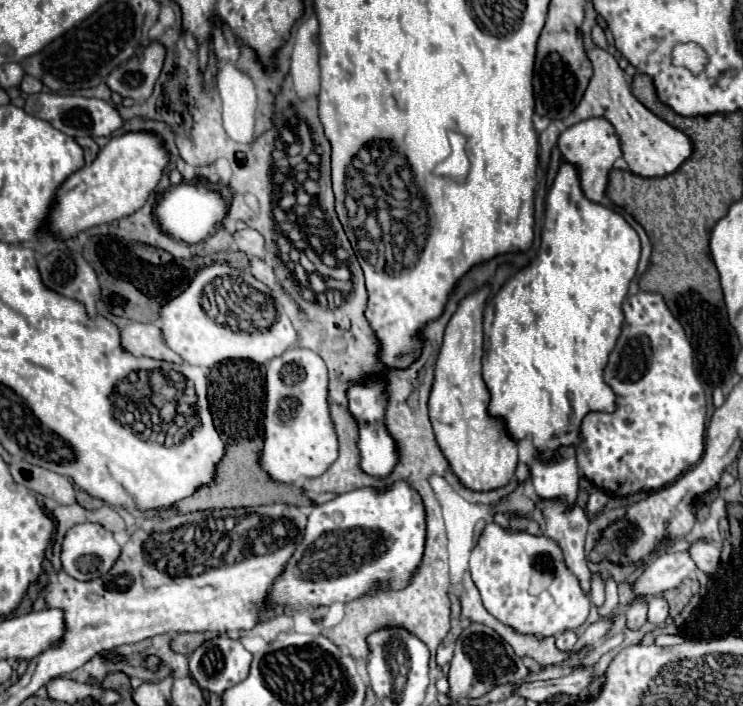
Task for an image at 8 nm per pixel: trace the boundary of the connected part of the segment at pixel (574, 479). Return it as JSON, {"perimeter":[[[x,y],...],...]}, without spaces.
{"perimeter":[[[562,448],[554,462],[534,460],[532,484],[536,498],[562,498],[566,506],[576,506],[578,496],[578,464],[572,448]]]}

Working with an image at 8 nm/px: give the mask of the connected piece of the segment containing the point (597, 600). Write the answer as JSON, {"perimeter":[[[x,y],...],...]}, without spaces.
{"perimeter":[[[598,574],[596,576],[592,576],[592,604],[596,606],[596,608],[600,608],[602,604],[604,604],[604,584],[600,582],[600,578],[598,578]]]}

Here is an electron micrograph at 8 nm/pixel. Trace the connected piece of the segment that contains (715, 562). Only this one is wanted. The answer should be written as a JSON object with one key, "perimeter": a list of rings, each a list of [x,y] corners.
{"perimeter":[[[696,542],[690,548],[692,560],[696,566],[708,576],[714,578],[720,570],[720,546],[718,544],[706,544],[706,542]]]}

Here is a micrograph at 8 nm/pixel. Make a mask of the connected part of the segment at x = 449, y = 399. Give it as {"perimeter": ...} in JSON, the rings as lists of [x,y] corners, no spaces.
{"perimeter":[[[488,288],[480,290],[474,296],[468,296],[460,302],[458,310],[450,318],[444,334],[444,342],[436,360],[436,378],[430,394],[430,422],[436,434],[436,442],[450,464],[450,470],[458,476],[462,486],[474,492],[490,492],[506,486],[516,472],[518,454],[516,442],[506,434],[502,422],[488,416],[488,390],[482,380],[482,312],[488,296]]]}

